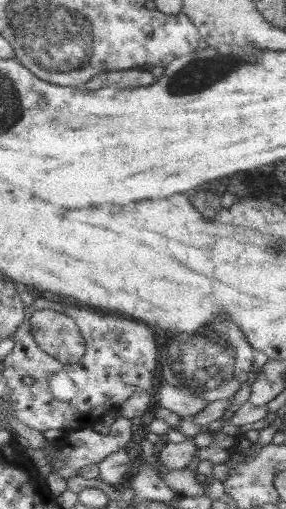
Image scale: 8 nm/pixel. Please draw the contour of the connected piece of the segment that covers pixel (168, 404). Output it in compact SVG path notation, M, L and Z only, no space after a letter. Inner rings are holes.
M163 380L158 386L157 392L152 393L152 398L159 404L158 407L169 409L180 418L185 419L187 416L194 415L208 402L205 399L187 395L175 385L169 385Z

